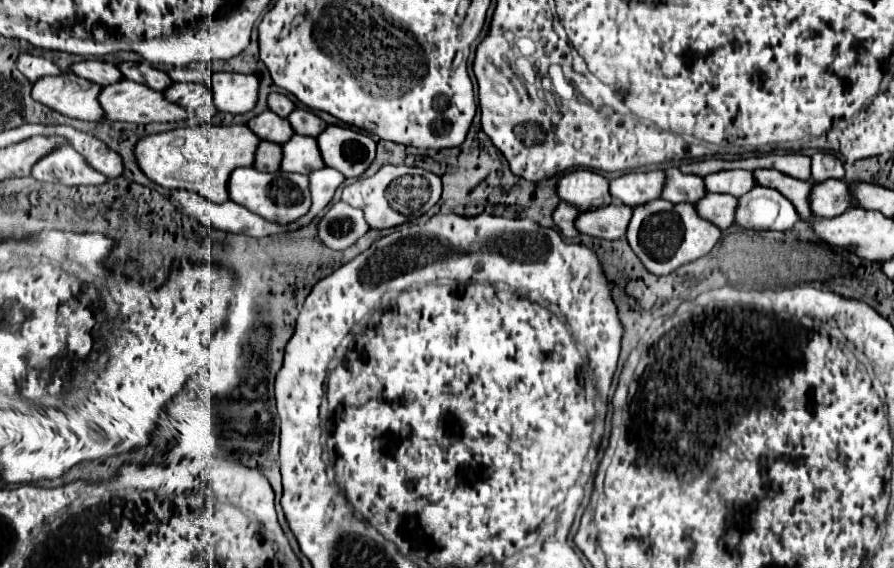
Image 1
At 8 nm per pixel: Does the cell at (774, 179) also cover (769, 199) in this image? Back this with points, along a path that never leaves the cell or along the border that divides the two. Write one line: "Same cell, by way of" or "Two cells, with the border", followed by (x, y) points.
Two cells, with the border (758, 185), (778, 190), (783, 194), (793, 204), (800, 219)

